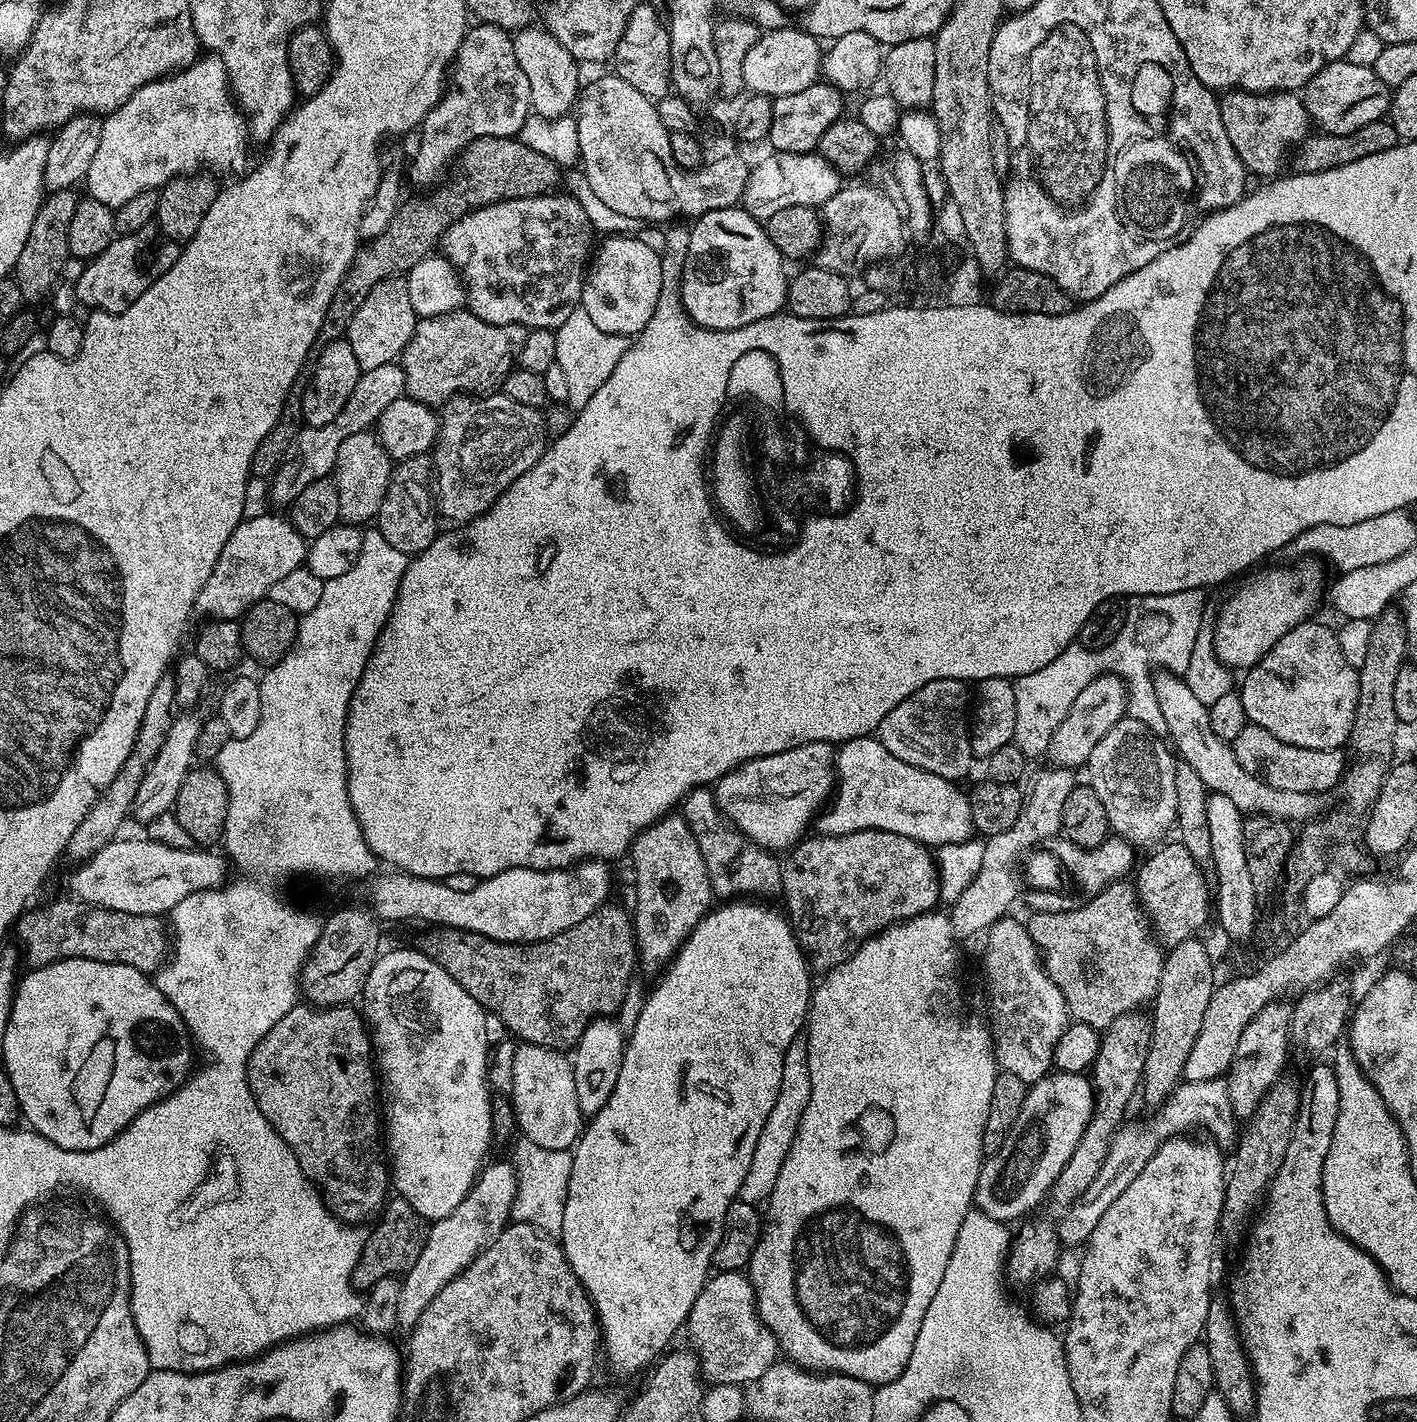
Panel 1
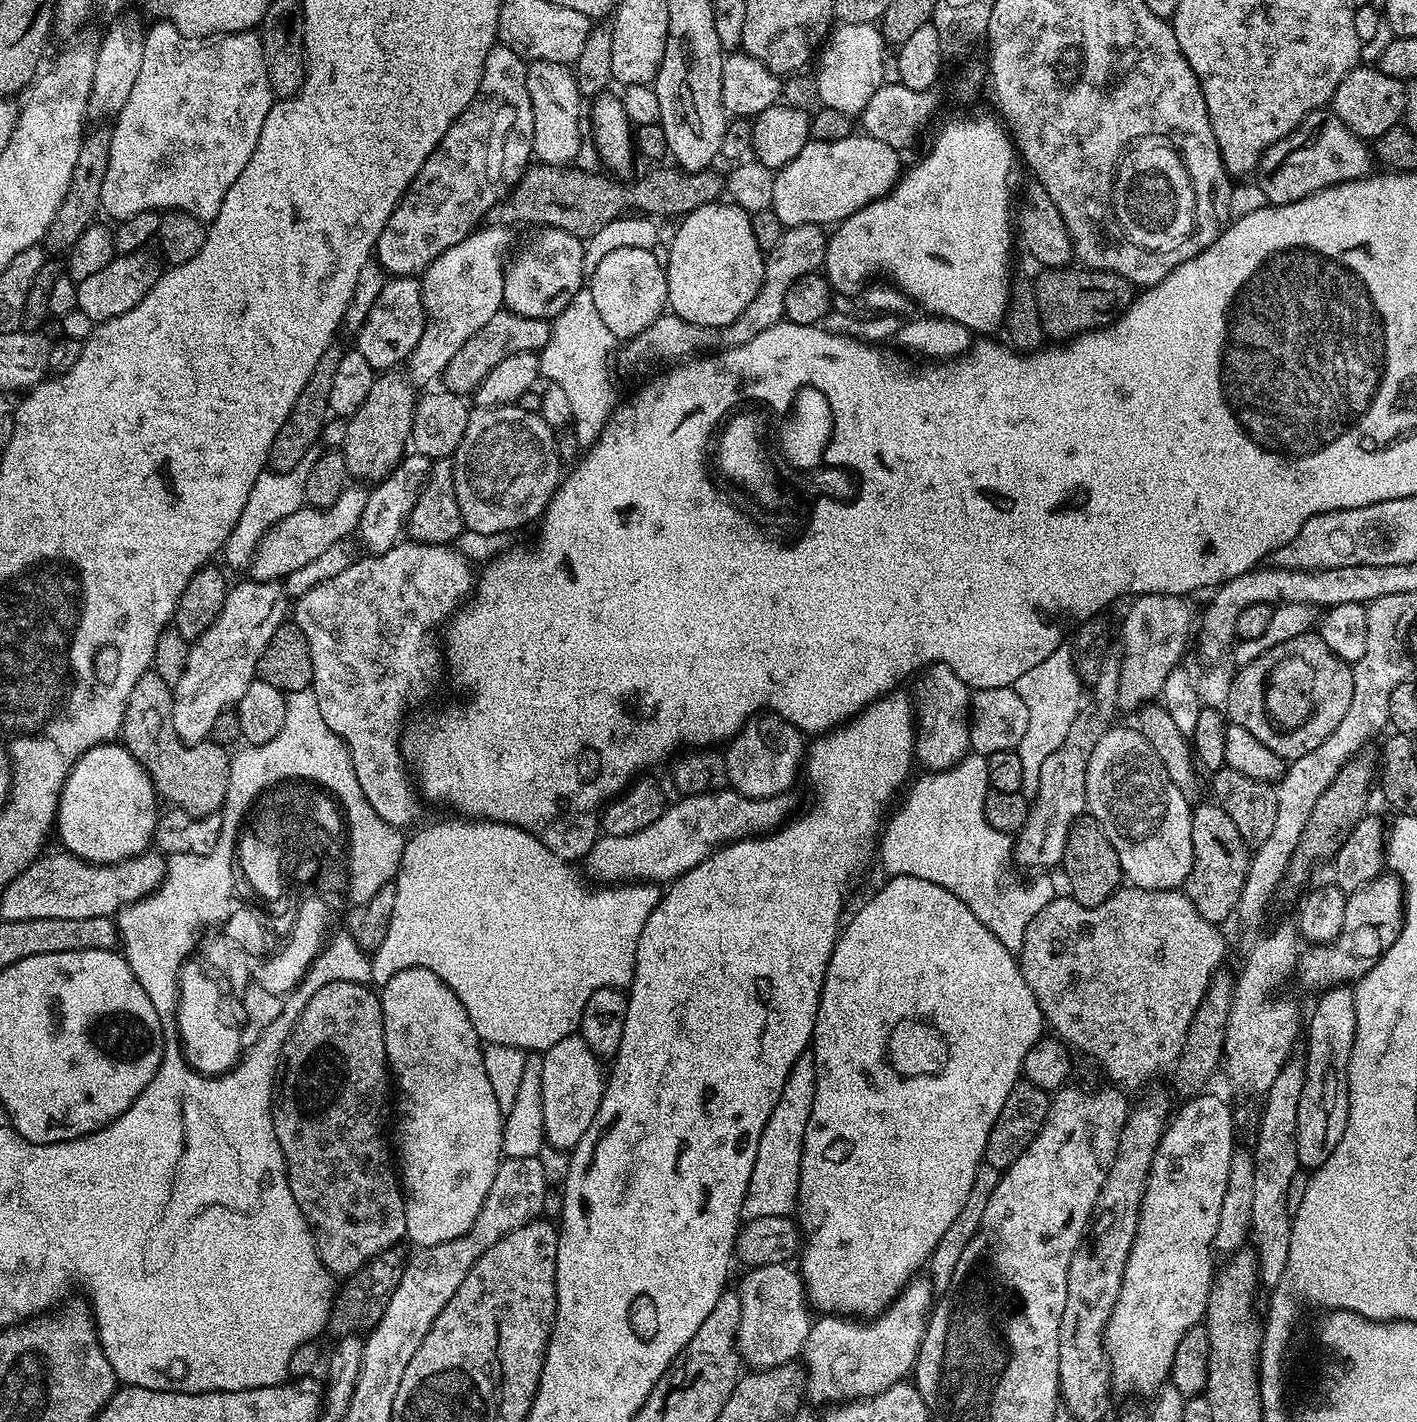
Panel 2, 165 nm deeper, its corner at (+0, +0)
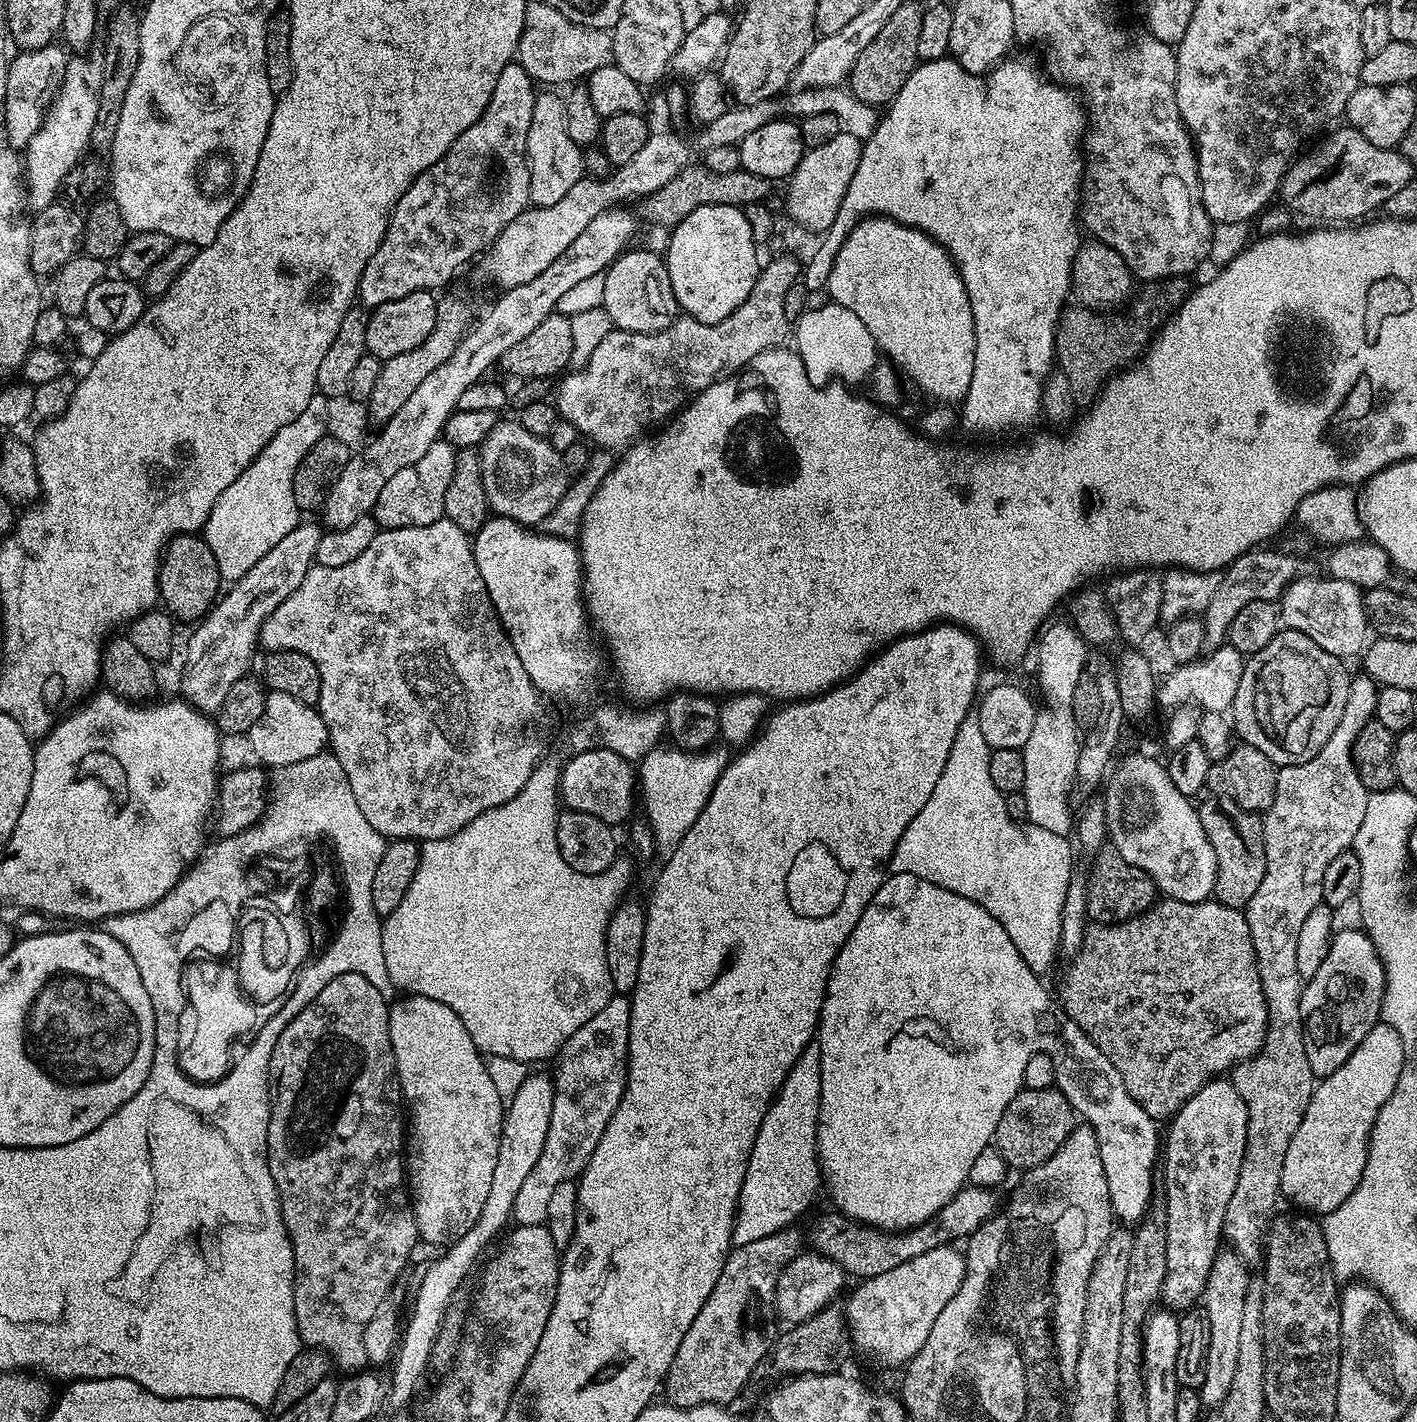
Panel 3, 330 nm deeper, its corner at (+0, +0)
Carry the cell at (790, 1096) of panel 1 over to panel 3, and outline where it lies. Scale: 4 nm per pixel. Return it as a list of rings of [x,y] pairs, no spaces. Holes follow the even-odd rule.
[[[813,1042],[805,1046],[790,1074],[786,1074],[780,1091],[766,1110],[766,1118],[762,1118],[758,1138],[754,1138],[746,1178],[736,1203],[733,1245],[754,1242],[757,1238],[766,1238],[766,1234],[795,1225],[796,1219],[811,1206],[816,1187],[822,1184],[820,1160],[816,1156],[821,1082],[820,1046]]]

